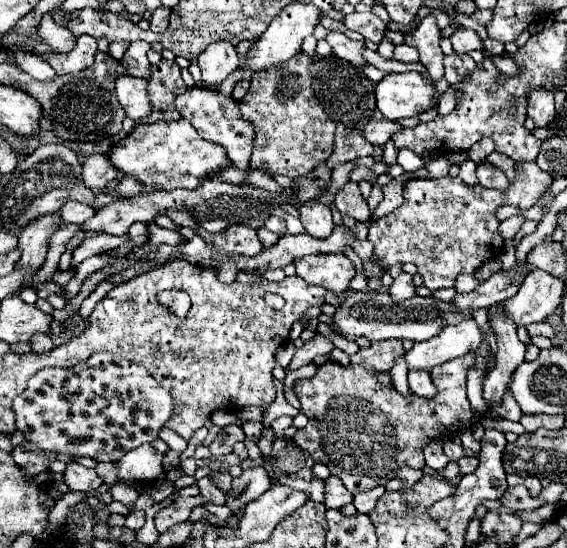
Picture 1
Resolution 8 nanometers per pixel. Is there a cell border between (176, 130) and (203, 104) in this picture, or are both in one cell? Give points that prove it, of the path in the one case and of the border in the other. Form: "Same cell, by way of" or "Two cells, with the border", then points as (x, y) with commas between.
Two cells, with the border (181, 117), (189, 120), (197, 131), (202, 132), (202, 136), (205, 139), (212, 139)

